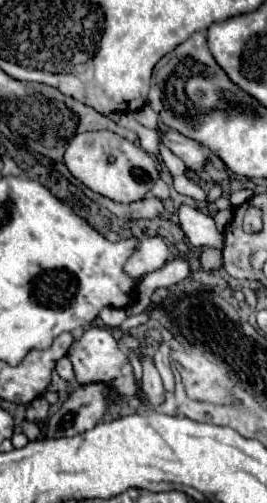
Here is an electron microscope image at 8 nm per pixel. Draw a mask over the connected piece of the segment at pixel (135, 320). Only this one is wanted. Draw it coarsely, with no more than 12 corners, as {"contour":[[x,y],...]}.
{"contour":[[136,313],[122,323],[124,331],[148,323],[146,313]]}

